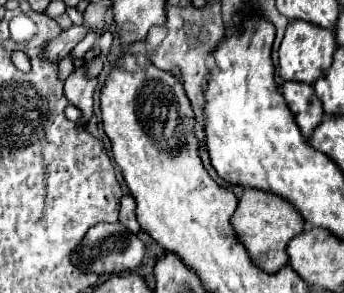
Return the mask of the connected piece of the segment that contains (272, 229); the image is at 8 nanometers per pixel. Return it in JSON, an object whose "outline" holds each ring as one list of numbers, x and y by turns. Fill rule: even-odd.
{"outline":[[261,189,243,191,231,221,233,227,237,229,237,237,241,237,241,243,245,243,245,249,249,251,253,261,267,273,277,273,283,265,287,265,289,261,287,245,293,237,297,237,305,229,305,221,301,213,289,201]]}

